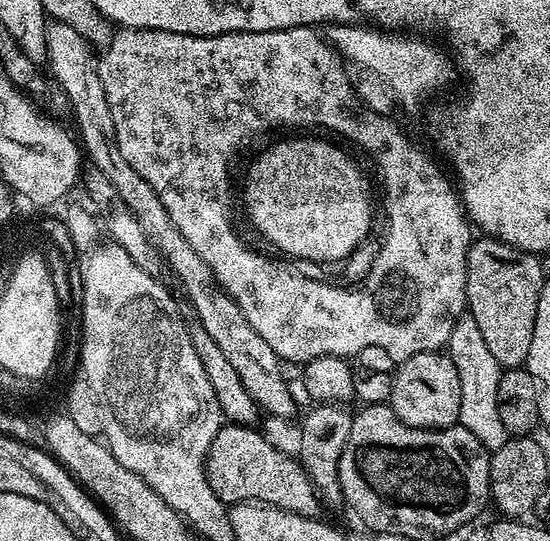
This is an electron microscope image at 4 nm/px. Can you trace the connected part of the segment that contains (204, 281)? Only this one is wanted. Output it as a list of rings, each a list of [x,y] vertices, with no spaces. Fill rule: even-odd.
[[[50,21],[46,28],[46,56],[47,68],[49,66],[53,72],[52,81],[67,96],[72,117],[77,117],[76,133],[88,161],[89,158],[93,161],[90,162],[92,167],[103,172],[103,176],[115,184],[115,192],[123,196],[123,204],[131,208],[135,220],[139,220],[143,232],[147,232],[147,240],[153,242],[165,265],[181,282],[185,298],[193,306],[203,328],[207,328],[207,336],[219,344],[223,356],[227,356],[231,368],[239,372],[239,380],[243,380],[247,392],[251,392],[258,407],[277,418],[291,417],[297,410],[297,402],[285,383],[285,374],[281,371],[282,359],[271,352],[267,340],[263,340],[263,336],[259,336],[259,332],[247,324],[247,316],[243,316],[239,304],[235,304],[233,297],[215,280],[211,268],[203,264],[199,252],[195,252],[195,248],[191,248],[191,244],[179,236],[179,230],[171,224],[171,218],[167,216],[167,210],[163,208],[155,188],[151,188],[151,184],[147,184],[147,180],[143,180],[143,176],[139,176],[139,172],[135,172],[135,168],[123,160],[123,152],[119,152],[115,136],[115,120],[111,120],[111,104],[107,104],[107,92],[103,92],[103,80],[99,80],[99,58],[94,47],[83,40],[83,36],[79,36],[71,24]]]

